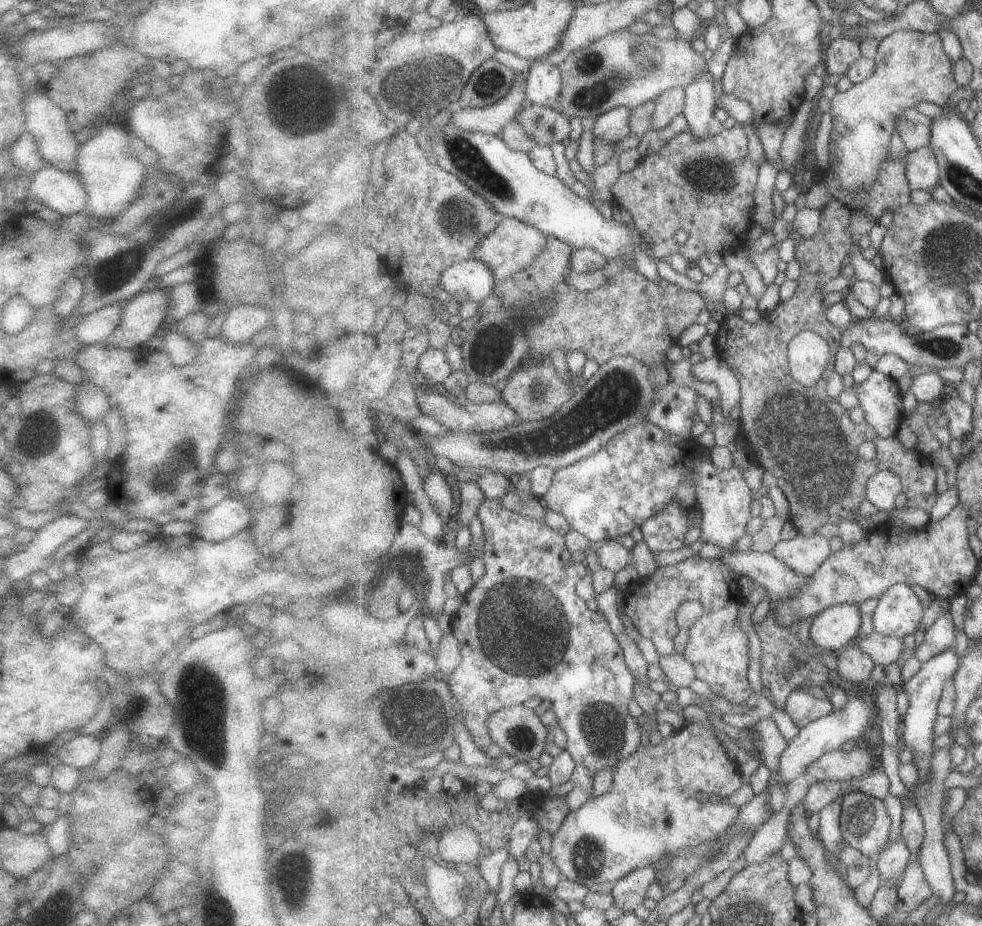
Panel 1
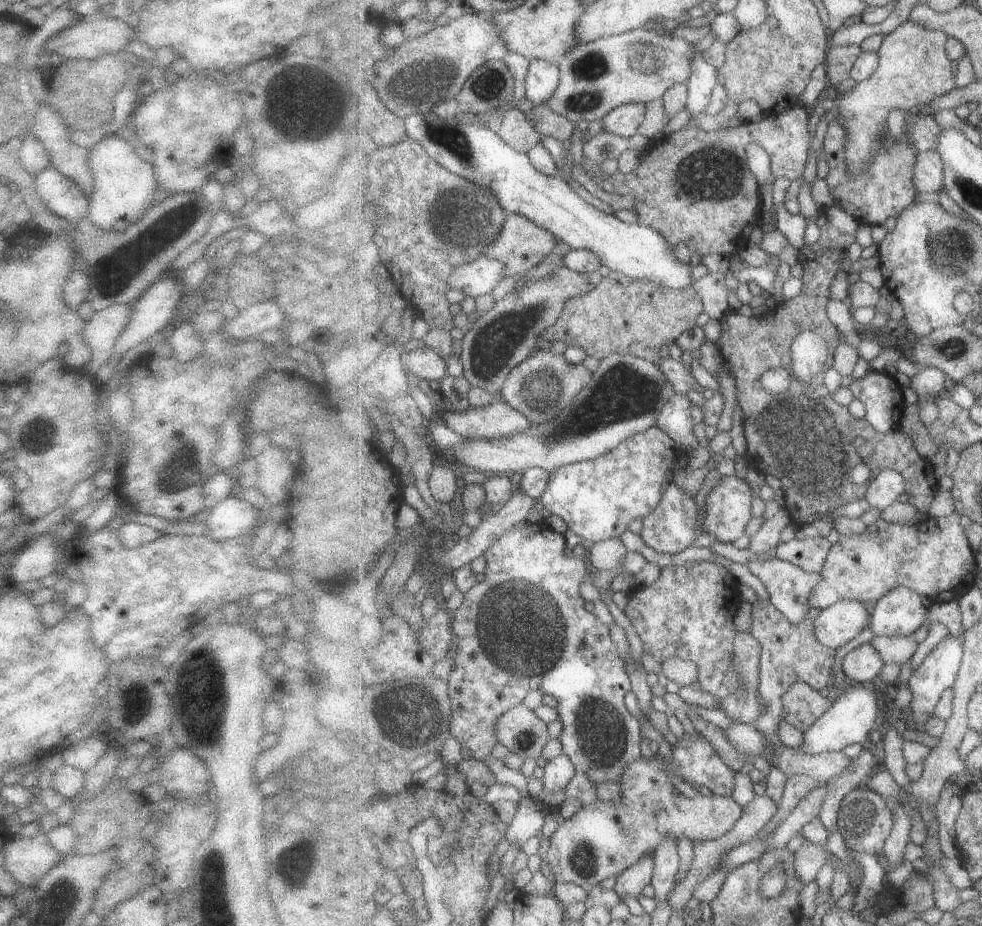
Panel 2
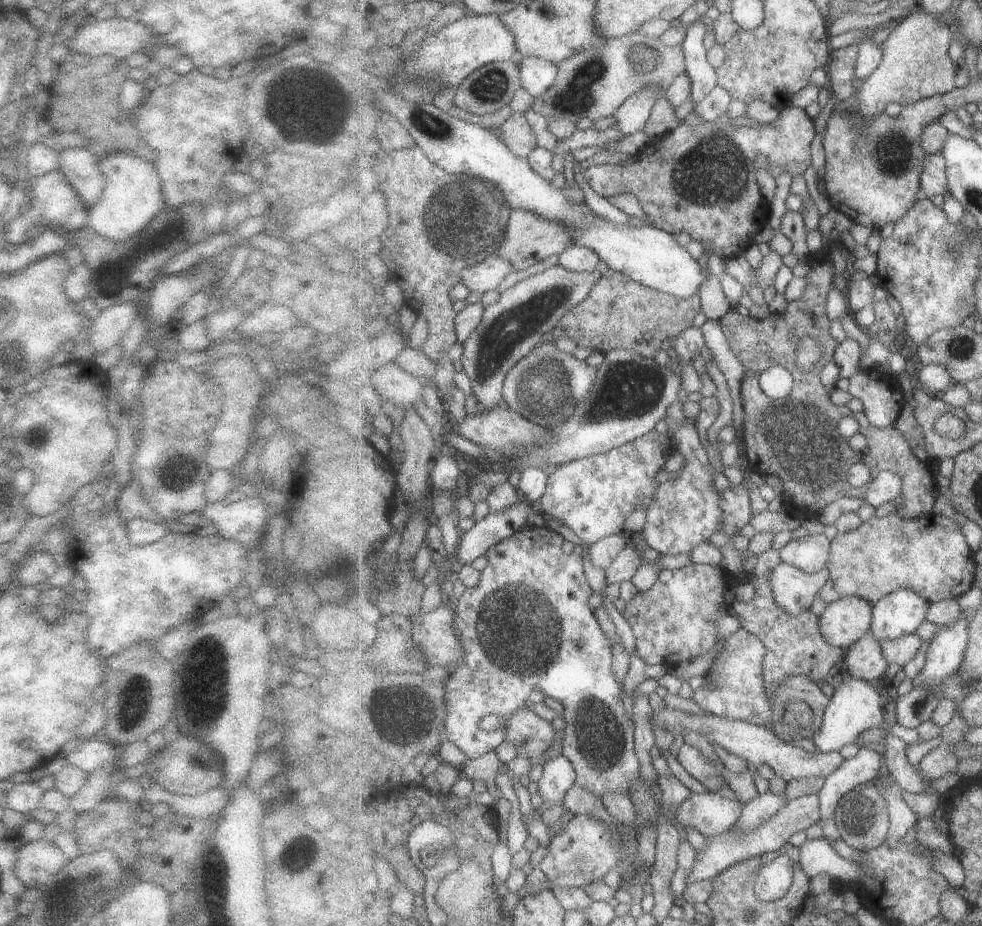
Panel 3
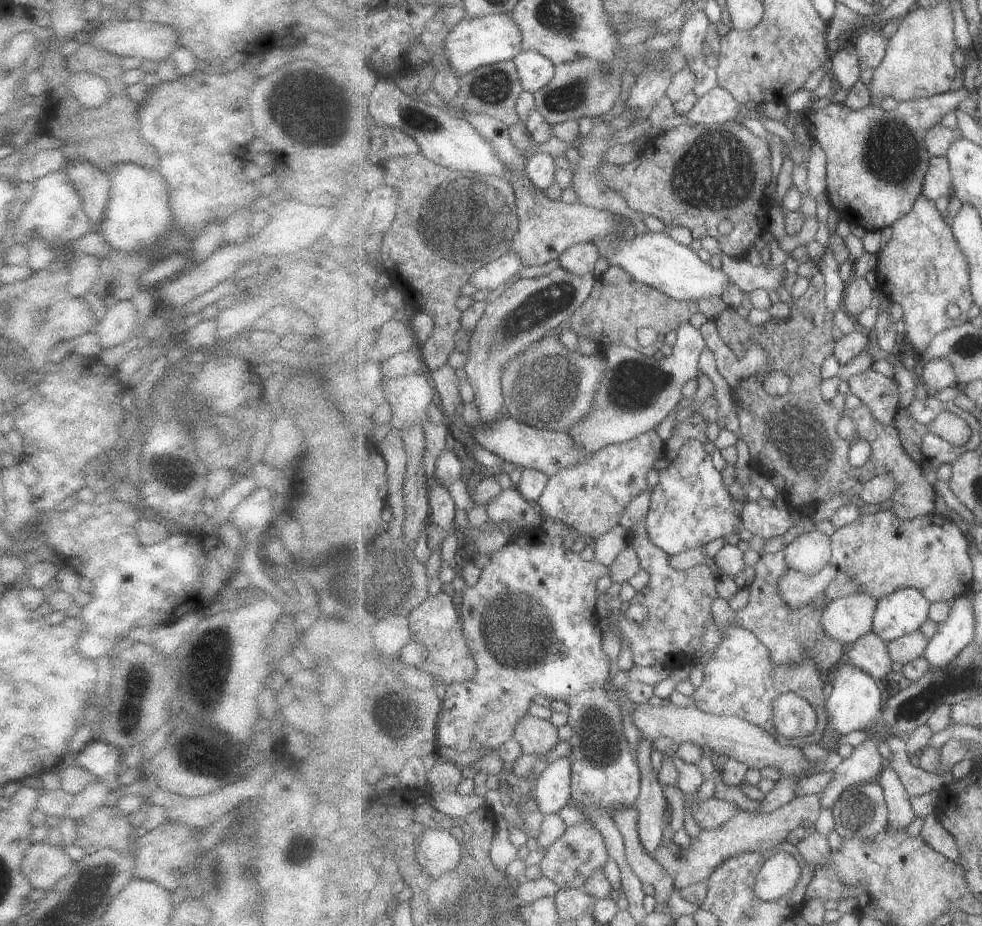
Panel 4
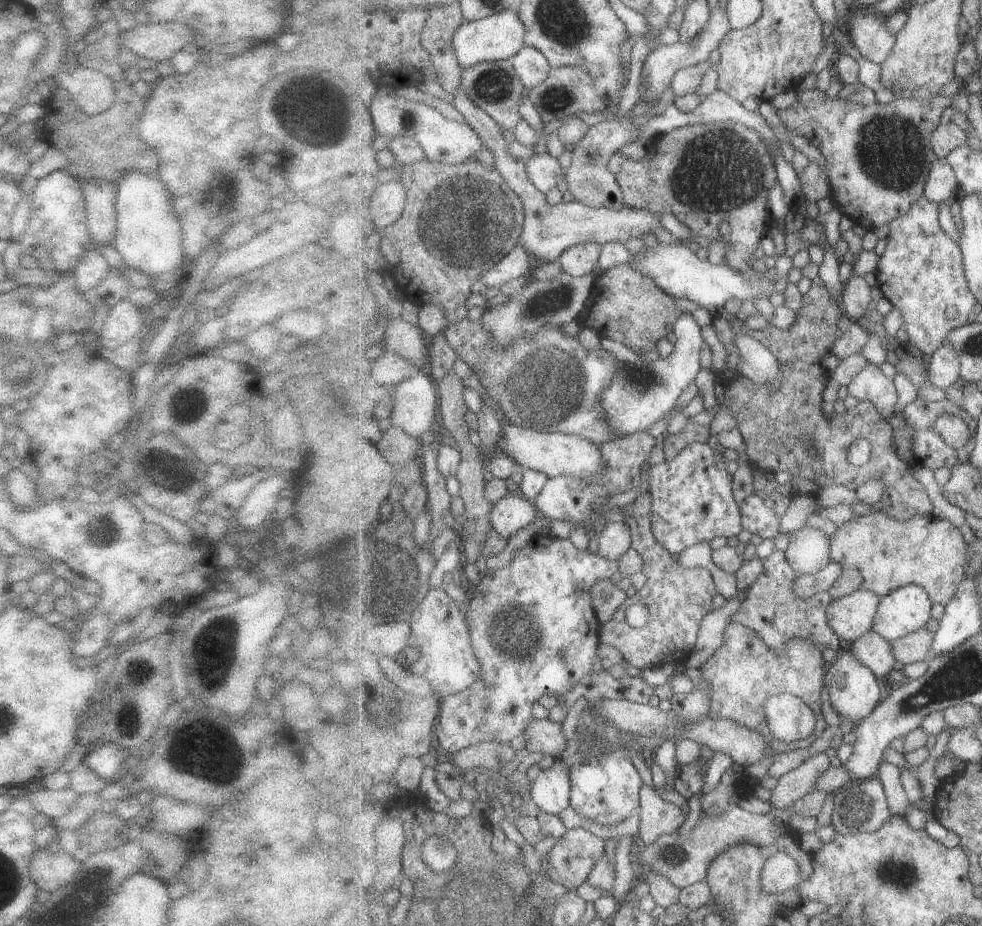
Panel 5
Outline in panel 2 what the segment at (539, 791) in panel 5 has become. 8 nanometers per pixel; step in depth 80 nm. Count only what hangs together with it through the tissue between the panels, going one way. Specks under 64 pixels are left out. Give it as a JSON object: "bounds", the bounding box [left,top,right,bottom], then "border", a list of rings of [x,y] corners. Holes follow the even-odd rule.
{"bounds":[541,753,576,799],"border":[[[565,753],[548,761],[544,766],[544,775],[541,779],[544,788],[543,793],[547,799],[552,792],[567,788],[576,773],[576,765]]]}

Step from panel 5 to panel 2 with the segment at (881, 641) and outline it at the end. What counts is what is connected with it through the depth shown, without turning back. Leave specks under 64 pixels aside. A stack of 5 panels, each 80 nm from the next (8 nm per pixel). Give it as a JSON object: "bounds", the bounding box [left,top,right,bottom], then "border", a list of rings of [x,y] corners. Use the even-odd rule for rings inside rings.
{"bounds":[840,642,885,684],"border":[[[870,642],[853,644],[842,652],[840,662],[847,679],[861,684],[878,677],[885,666],[885,661]]]}

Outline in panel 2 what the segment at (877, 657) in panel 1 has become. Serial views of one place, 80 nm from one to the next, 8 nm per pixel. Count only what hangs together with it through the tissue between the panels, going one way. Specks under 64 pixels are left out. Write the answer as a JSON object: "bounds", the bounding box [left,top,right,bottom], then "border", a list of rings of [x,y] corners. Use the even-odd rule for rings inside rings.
{"bounds":[870,635,919,665],"border":[[[913,635],[908,637],[874,636],[870,643],[877,649],[885,664],[898,663],[899,665],[912,660],[919,646],[913,639]]]}

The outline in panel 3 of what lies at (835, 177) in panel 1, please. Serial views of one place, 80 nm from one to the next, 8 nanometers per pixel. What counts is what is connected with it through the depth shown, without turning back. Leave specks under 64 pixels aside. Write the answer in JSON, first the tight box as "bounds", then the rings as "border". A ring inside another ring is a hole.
{"bounds":[851,7,959,121],"border":[[[916,7],[897,24],[881,44],[884,55],[880,67],[860,84],[858,101],[851,112],[857,112],[863,117],[877,117],[880,121],[891,102],[897,102],[904,108],[955,88],[959,64],[952,59],[949,51],[956,36],[950,25],[940,20],[941,17]]]}

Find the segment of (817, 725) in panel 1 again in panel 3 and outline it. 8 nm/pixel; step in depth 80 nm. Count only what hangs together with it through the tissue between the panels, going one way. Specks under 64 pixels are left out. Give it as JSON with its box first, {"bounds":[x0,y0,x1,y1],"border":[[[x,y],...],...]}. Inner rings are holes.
{"bounds":[811,673,919,753],"border":[[[845,673],[841,676],[835,675],[833,682],[835,693],[826,708],[820,731],[817,731],[816,736],[811,739],[817,751],[830,753],[841,750],[847,744],[856,743],[863,732],[875,727],[883,728],[889,734],[905,740],[908,744],[919,740],[917,728],[907,729],[897,722],[892,722],[890,716],[883,716],[881,694],[873,688],[873,684],[869,684],[869,681]]]}

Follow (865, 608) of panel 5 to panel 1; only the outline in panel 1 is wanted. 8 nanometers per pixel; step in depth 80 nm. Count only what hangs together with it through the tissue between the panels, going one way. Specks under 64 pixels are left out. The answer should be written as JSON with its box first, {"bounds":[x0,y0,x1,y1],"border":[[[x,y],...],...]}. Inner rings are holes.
{"bounds":[810,603,861,653],"border":[[[845,603],[826,608],[812,620],[810,642],[820,650],[837,653],[852,644],[861,628],[859,605]]]}

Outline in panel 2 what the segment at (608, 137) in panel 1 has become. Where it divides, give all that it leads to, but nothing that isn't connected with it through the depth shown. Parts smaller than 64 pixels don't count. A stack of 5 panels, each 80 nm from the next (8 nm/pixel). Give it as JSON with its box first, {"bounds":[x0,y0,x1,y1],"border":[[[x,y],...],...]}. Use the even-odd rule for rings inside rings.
{"bounds":[602,103,646,137],"border":[[[641,103],[618,106],[602,118],[603,131],[620,137],[632,137],[638,132],[638,126],[644,119],[645,111],[646,105]]]}

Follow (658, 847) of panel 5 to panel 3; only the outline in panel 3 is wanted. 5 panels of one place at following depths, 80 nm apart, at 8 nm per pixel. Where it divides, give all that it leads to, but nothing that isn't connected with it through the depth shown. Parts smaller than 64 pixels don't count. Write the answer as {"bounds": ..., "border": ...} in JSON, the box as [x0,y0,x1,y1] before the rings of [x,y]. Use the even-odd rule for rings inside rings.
{"bounds":[685,793,822,884],"border":[[[818,793],[805,795],[785,805],[771,820],[764,822],[749,834],[738,833],[734,826],[726,833],[709,837],[709,844],[700,851],[696,851],[693,866],[685,878],[686,884],[696,883],[703,879],[713,879],[719,873],[732,867],[734,864],[750,859],[779,852],[791,840],[793,834],[805,831],[822,819],[820,813],[820,796]]]}

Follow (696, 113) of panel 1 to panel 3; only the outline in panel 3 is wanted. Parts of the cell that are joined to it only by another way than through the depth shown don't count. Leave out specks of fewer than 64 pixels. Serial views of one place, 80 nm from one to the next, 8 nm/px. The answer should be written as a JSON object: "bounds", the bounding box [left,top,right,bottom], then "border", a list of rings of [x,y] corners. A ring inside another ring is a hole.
{"bounds":[682,17,718,108],"border":[[[701,17],[687,26],[686,36],[682,40],[686,72],[692,80],[690,99],[695,108],[701,107],[704,98],[718,85],[717,69],[707,62],[707,48],[703,46],[705,34],[709,31]]]}

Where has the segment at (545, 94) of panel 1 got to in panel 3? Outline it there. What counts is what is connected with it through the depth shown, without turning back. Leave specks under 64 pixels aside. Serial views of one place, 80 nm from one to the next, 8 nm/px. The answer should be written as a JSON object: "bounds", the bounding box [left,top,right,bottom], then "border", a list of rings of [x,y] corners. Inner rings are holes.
{"bounds":[517,56,558,98],"border":[[[519,56],[517,61],[522,87],[535,98],[549,92],[556,83],[558,63],[536,56]]]}

